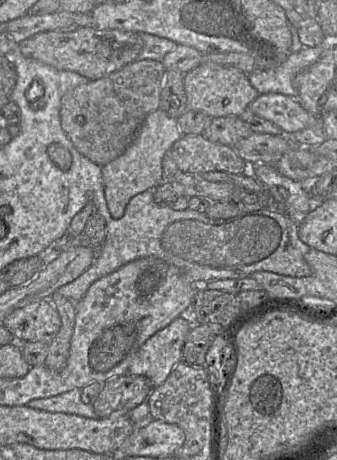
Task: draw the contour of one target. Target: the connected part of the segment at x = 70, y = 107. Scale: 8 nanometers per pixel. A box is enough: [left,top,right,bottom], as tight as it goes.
[61,60,166,167]

